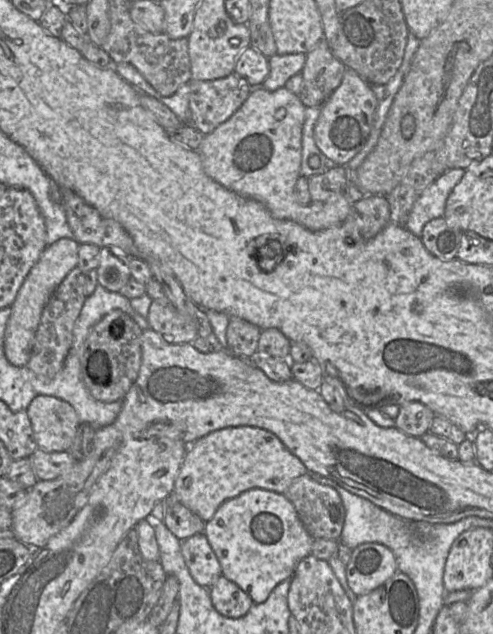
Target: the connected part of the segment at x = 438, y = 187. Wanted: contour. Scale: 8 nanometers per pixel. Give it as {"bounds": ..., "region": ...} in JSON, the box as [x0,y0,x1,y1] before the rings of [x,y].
{"bounds":[405,168,464,238],"region":[[[463,168],[448,170],[425,188],[408,215],[405,227],[409,232],[420,238],[427,222],[443,217],[447,198],[464,173]]]}

